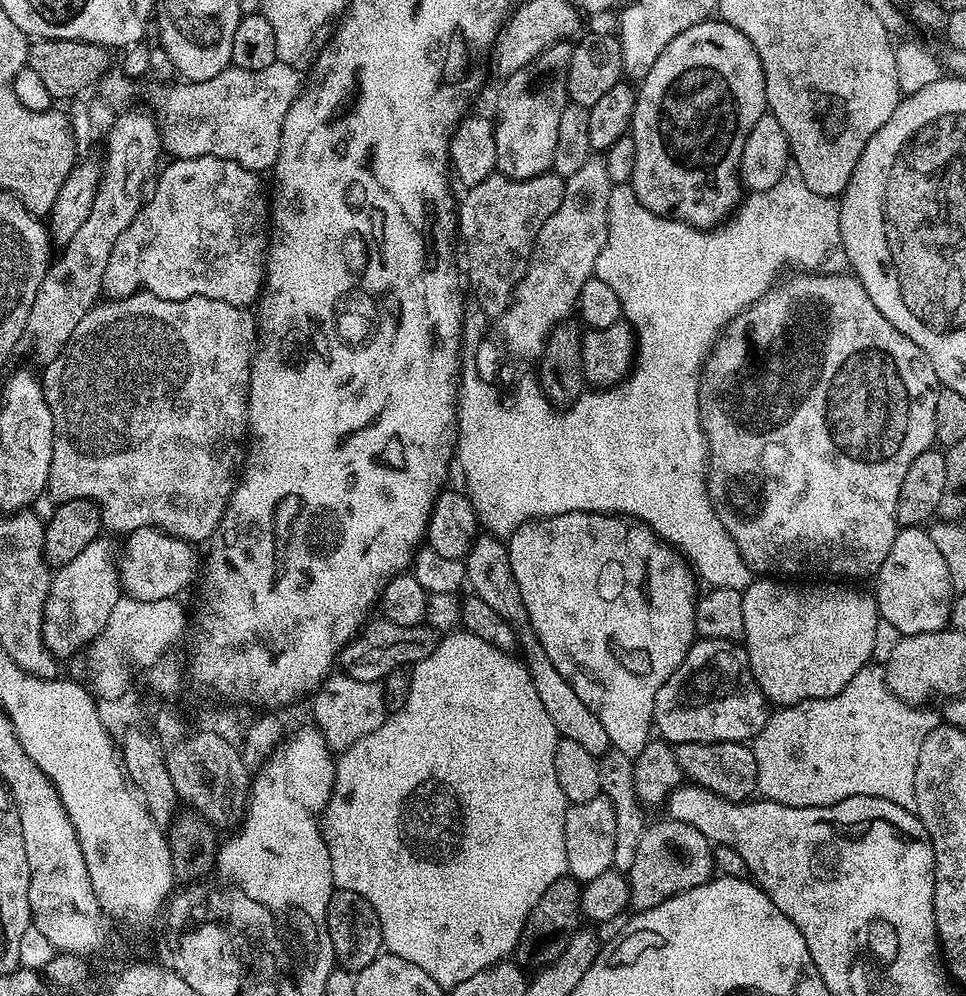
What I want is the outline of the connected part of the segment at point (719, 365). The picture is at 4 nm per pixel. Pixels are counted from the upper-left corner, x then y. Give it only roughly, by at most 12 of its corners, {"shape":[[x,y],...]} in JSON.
{"shape":[[855,275],[781,279],[700,374],[753,573],[872,578],[936,439]]}

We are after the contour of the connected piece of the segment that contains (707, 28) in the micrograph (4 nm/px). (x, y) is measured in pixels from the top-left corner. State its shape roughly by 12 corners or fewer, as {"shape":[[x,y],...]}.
{"shape":[[719,18],[639,81],[642,206],[715,228],[768,112],[762,62]]}

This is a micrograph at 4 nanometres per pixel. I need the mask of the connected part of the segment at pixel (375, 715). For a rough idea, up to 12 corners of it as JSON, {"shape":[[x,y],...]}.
{"shape":[[343,672],[313,695],[313,723],[334,754],[388,718],[381,683]]}

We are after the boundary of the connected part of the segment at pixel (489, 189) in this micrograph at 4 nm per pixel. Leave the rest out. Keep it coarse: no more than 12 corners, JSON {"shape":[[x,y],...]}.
{"shape":[[549,170],[493,174],[458,204],[476,304],[510,306],[562,203]]}

